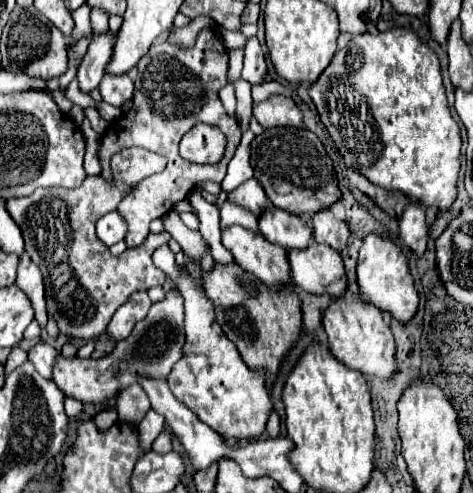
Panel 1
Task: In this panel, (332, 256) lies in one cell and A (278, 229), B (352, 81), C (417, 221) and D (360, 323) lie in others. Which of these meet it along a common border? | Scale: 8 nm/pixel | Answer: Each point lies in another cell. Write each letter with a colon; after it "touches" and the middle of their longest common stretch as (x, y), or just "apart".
A: touches (301, 249)
B: apart
C: apart
D: touches (340, 298)

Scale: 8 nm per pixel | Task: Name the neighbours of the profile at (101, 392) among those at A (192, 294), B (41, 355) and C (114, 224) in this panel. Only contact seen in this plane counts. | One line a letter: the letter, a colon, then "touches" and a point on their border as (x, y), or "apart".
A: touches (183, 328)
B: touches (54, 366)
C: apart

